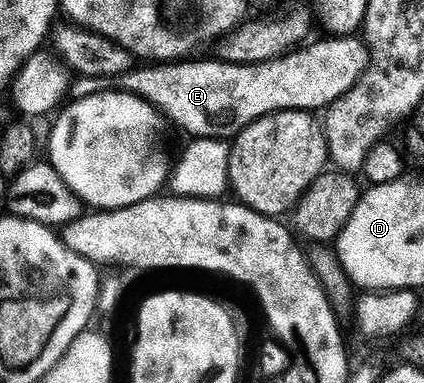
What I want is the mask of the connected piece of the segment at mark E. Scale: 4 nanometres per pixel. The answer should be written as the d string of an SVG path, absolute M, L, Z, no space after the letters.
M326 36L323 42L311 41L305 48L299 48L293 52L287 54L285 57L275 59L273 62L259 62L259 63L229 63L221 60L215 60L215 62L202 62L206 60L184 60L180 63L167 63L156 64L153 66L143 66L141 69L135 68L129 70L127 73L119 75L117 78L112 77L77 77L71 85L71 95L76 100L86 99L90 95L111 93L114 89L118 89L123 93L134 94L140 98L149 102L158 112L166 119L170 118L180 129L188 132L189 137L195 138L215 138L220 137L222 141L228 142L238 137L243 131L246 130L252 123L258 121L261 118L266 118L270 114L279 114L282 110L304 110L307 112L318 112L323 108L329 108L333 105L334 101L338 98L342 98L350 91L358 81L368 73L372 66L372 58L367 51L367 43L358 36Z

